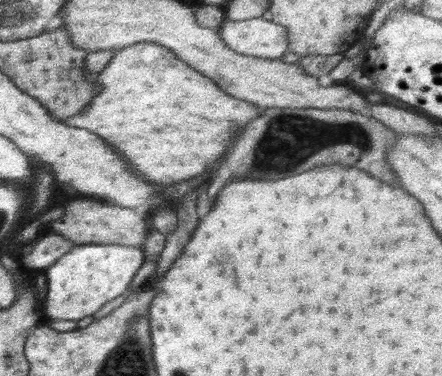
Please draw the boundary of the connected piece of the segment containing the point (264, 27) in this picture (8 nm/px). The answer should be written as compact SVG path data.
M263 17L247 21L226 19L219 27L219 35L227 47L241 55L279 60L288 49L286 27Z

